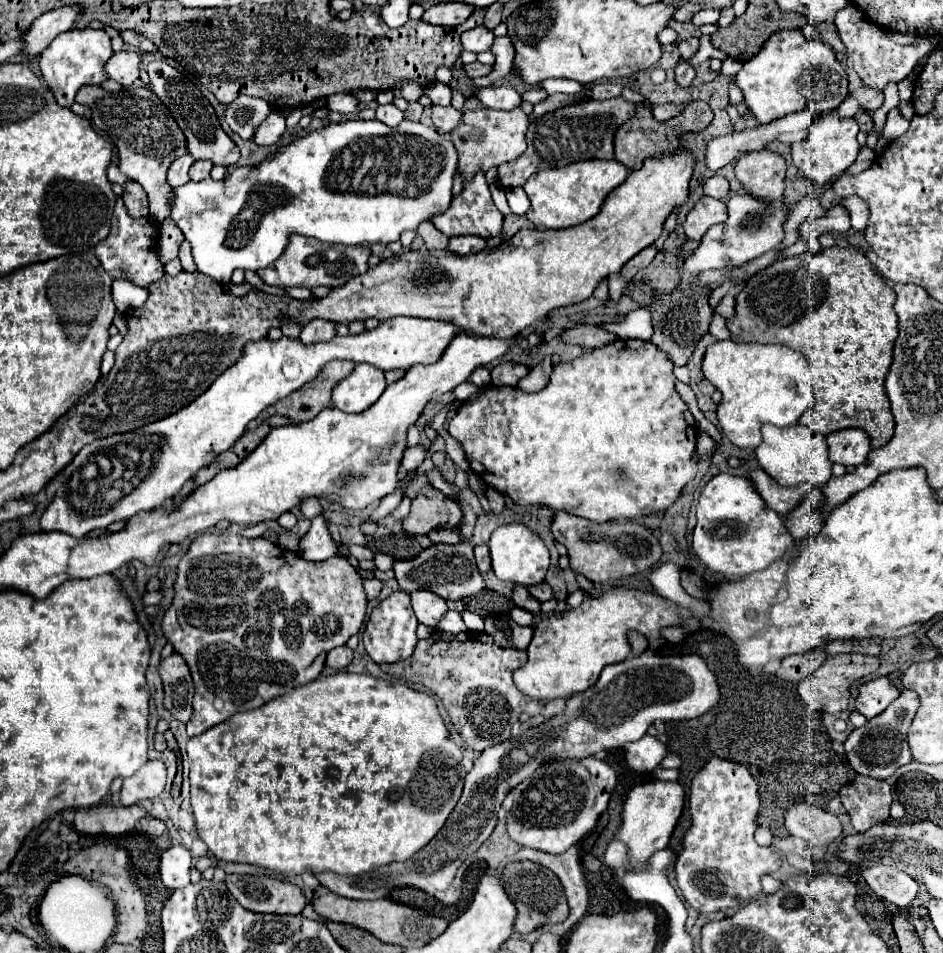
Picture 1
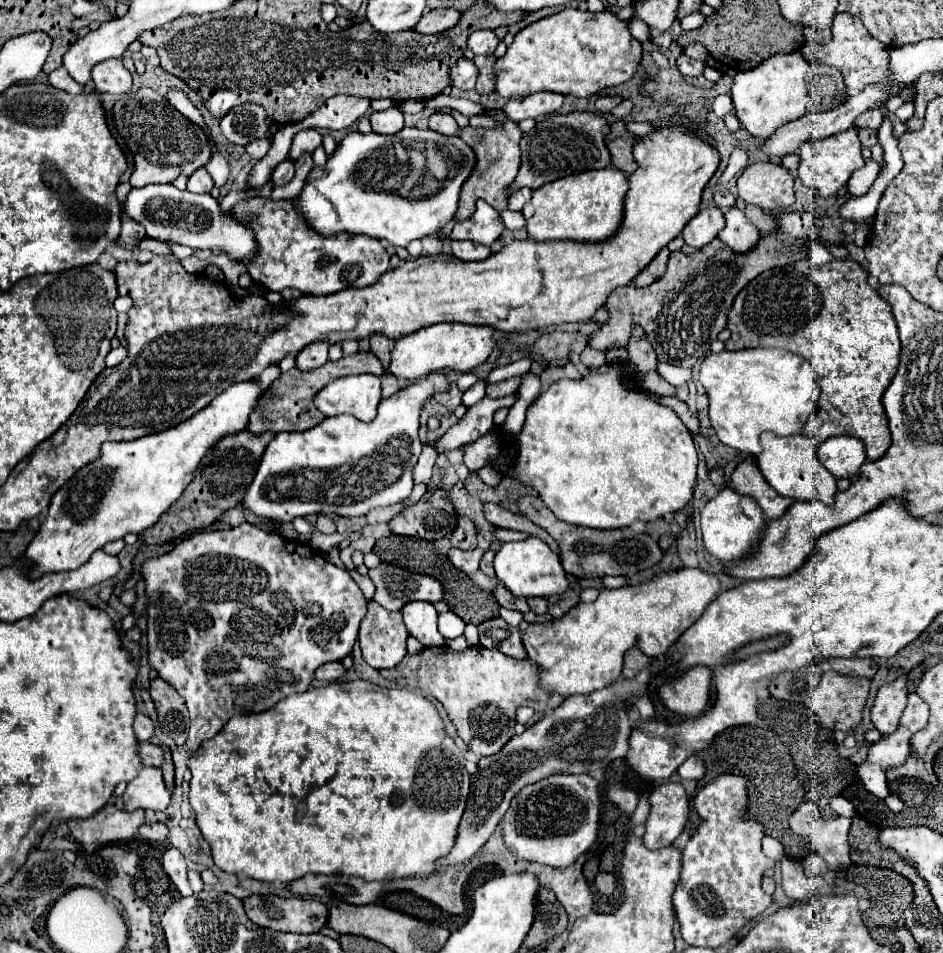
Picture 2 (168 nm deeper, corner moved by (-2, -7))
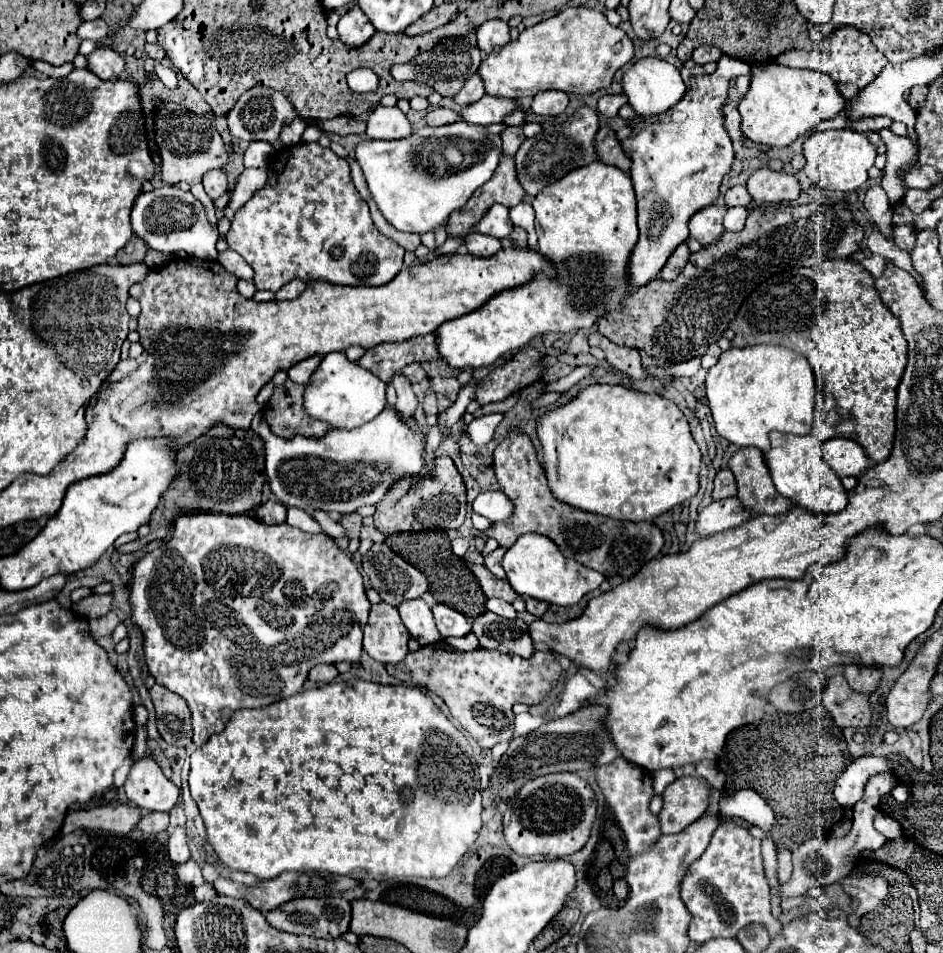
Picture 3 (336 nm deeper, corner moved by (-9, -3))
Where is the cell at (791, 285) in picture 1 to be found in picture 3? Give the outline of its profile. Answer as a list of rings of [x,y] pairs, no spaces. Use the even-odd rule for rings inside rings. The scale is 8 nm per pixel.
[[[828,259],[816,267],[794,267],[794,269],[788,269],[780,275],[774,275],[770,277],[768,281],[764,281],[756,291],[752,291],[752,295],[742,303],[736,319],[730,323],[730,329],[736,333],[736,337],[732,339],[732,345],[734,347],[750,347],[750,345],[758,345],[758,343],[776,343],[776,345],[784,345],[788,349],[794,349],[794,351],[800,351],[804,357],[808,357],[808,361],[812,363],[814,367],[814,373],[818,379],[824,381],[824,395],[826,399],[830,399],[834,403],[834,409],[832,411],[838,411],[840,415],[839,425],[838,421],[833,423],[833,426],[828,425],[828,411],[818,417],[816,421],[816,427],[814,427],[814,435],[820,439],[820,441],[826,441],[834,435],[846,437],[858,441],[864,451],[868,453],[868,457],[874,461],[874,463],[882,463],[890,457],[890,451],[892,451],[892,443],[894,443],[894,431],[896,431],[896,387],[900,383],[900,377],[904,373],[904,367],[907,365],[907,341],[902,337],[902,329],[900,329],[900,319],[894,317],[882,303],[876,287],[874,287],[874,277],[864,269],[862,263],[858,261],[850,261],[850,259]]]

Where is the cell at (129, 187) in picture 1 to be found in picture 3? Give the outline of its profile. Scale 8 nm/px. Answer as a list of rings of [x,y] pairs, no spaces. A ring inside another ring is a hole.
[[[134,235],[118,253],[116,253],[116,259],[118,259],[118,263],[140,263],[140,261],[144,261],[144,255],[146,255],[146,243],[138,237],[138,235]]]

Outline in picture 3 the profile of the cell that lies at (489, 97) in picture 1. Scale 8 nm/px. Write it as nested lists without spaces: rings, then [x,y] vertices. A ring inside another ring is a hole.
[[[542,91],[532,99],[530,109],[536,115],[544,115],[544,117],[554,117],[564,113],[564,109],[568,107],[568,93],[564,91]]]

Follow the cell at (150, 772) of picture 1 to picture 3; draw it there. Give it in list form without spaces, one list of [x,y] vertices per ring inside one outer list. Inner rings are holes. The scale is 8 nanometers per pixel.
[[[142,759],[134,763],[124,791],[136,807],[150,811],[170,811],[178,803],[180,795],[180,789],[164,777],[154,759]]]

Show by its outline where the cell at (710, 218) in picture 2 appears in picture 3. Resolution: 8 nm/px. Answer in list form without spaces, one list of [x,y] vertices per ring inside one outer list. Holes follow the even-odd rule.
[[[708,205],[706,209],[700,209],[698,213],[694,213],[688,221],[690,237],[694,237],[704,247],[718,241],[724,231],[722,227],[724,213],[726,213],[724,205]]]

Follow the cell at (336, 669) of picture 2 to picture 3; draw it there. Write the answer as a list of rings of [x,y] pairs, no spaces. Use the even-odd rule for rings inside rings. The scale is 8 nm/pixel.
[[[316,665],[310,669],[310,675],[308,679],[310,681],[316,681],[316,683],[330,683],[338,677],[338,669],[334,665]]]

